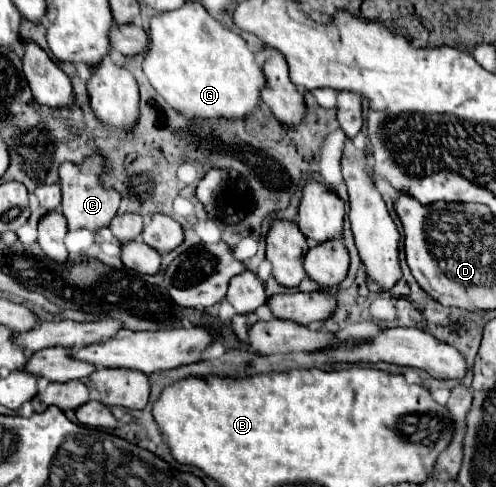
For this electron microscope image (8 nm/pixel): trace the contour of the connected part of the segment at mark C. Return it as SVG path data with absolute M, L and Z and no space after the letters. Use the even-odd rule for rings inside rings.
M91 156L83 164L63 162L59 166L59 178L61 178L61 190L63 190L61 212L65 214L65 218L69 222L69 230L87 228L91 232L97 232L99 228L109 226L109 222L117 214L121 194L117 194L117 190L113 190L113 188L103 186L103 182L101 182L103 174L107 174L103 156Z

